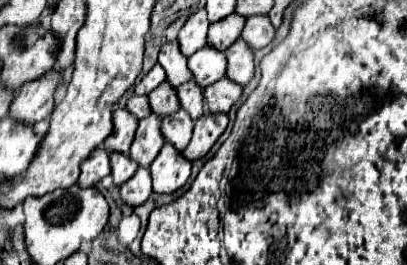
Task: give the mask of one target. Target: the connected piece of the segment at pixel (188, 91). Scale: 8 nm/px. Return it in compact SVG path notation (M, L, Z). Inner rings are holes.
M193 80L181 84L177 88L177 98L181 108L191 116L191 120L197 120L205 114L205 104L203 104L203 90L193 84Z

